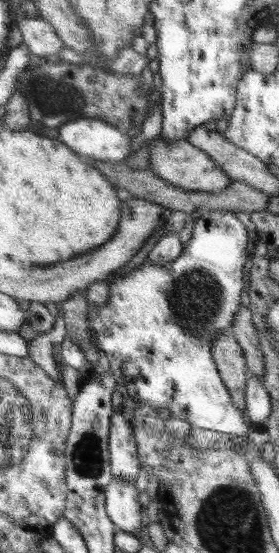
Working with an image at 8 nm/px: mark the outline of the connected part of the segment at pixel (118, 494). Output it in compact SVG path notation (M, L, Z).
M113 479L108 485L105 505L117 531L133 533L142 525L138 491L132 481Z

